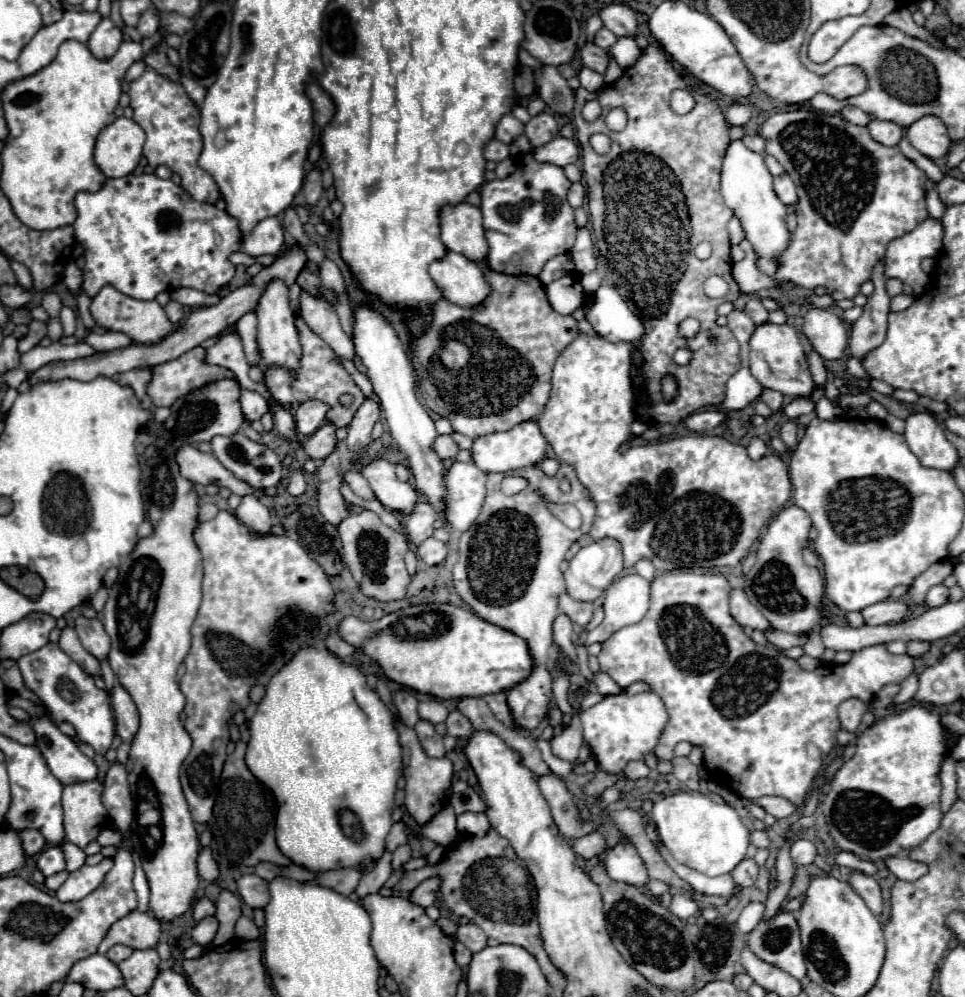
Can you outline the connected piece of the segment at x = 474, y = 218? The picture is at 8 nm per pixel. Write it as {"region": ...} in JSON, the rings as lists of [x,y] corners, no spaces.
{"region":[[[469,203],[443,205],[439,219],[441,241],[447,249],[463,253],[471,261],[483,261],[487,257],[489,247],[479,207]]]}

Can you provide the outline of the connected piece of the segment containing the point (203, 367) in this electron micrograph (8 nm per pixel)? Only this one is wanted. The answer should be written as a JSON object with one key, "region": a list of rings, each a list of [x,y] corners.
{"region":[[[193,347],[191,351],[183,353],[181,357],[173,359],[173,361],[167,361],[167,363],[161,363],[153,369],[153,381],[149,383],[149,397],[153,401],[155,407],[171,407],[177,399],[209,385],[209,383],[215,383],[215,381],[221,381],[221,379],[235,379],[235,373],[227,367],[219,367],[219,365],[209,365],[205,361],[205,349],[203,347]]]}

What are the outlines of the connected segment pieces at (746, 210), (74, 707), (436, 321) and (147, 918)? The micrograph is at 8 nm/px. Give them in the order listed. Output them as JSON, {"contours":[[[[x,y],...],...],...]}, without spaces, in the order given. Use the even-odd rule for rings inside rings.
{"contours":[[[[731,141],[725,149],[723,167],[721,167],[721,195],[727,207],[739,217],[747,239],[759,255],[759,269],[763,273],[775,273],[775,259],[789,245],[789,231],[785,227],[787,207],[773,191],[773,177],[765,165],[763,153],[755,153],[743,145],[743,141]]],[[[47,643],[45,647],[21,657],[17,663],[23,673],[25,685],[31,691],[35,691],[49,709],[49,719],[53,723],[61,723],[61,721],[71,723],[75,727],[75,737],[79,743],[87,743],[95,749],[95,753],[105,755],[115,737],[115,719],[111,713],[109,693],[95,687],[93,677],[85,673],[55,643]]],[[[483,267],[483,275],[491,287],[489,297],[477,307],[465,309],[447,299],[439,299],[433,305],[433,317],[427,331],[413,339],[411,363],[421,389],[423,399],[429,401],[433,413],[449,419],[451,427],[467,437],[479,437],[493,431],[507,431],[529,417],[539,417],[551,389],[553,361],[577,337],[577,321],[573,317],[559,315],[551,309],[545,287],[531,275],[505,275],[489,267]]],[[[131,911],[127,917],[115,921],[99,945],[99,953],[105,955],[109,947],[121,943],[131,949],[149,949],[159,943],[161,923],[149,913]]]]}

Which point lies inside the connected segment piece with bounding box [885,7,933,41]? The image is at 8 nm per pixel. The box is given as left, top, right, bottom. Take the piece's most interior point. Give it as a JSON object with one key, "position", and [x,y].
{"position":[901,18]}

